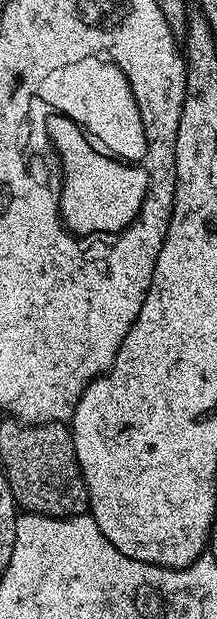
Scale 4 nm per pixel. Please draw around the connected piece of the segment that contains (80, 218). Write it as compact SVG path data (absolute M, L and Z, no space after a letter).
M53 124L50 130L57 153L63 156L63 213L67 213L71 225L90 233L91 229L119 229L119 225L131 221L131 213L139 209L139 197L143 197L143 173L123 169L123 165L112 161L95 159L86 149L85 138L79 137L73 127Z

